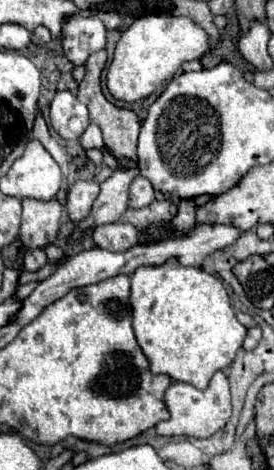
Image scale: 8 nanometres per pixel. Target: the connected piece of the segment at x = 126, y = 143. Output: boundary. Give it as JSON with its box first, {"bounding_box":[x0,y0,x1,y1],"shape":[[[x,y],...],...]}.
{"bounding_box":[77,50,139,160],"shape":[[[97,50],[89,56],[87,64],[85,64],[85,78],[79,84],[79,92],[77,98],[89,108],[89,120],[93,124],[97,124],[103,132],[103,140],[107,150],[115,156],[115,158],[127,158],[127,160],[135,160],[137,158],[137,134],[139,134],[139,118],[133,110],[127,108],[119,108],[115,104],[111,104],[103,92],[101,92],[101,70],[107,62],[107,52],[105,50]]]}

